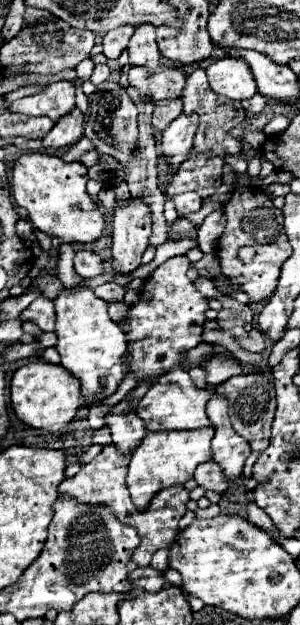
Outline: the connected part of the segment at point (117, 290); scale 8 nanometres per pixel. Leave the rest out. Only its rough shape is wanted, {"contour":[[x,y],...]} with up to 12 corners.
{"contour":[[106,282],[94,294],[106,302],[120,302],[124,288],[116,282]]}

